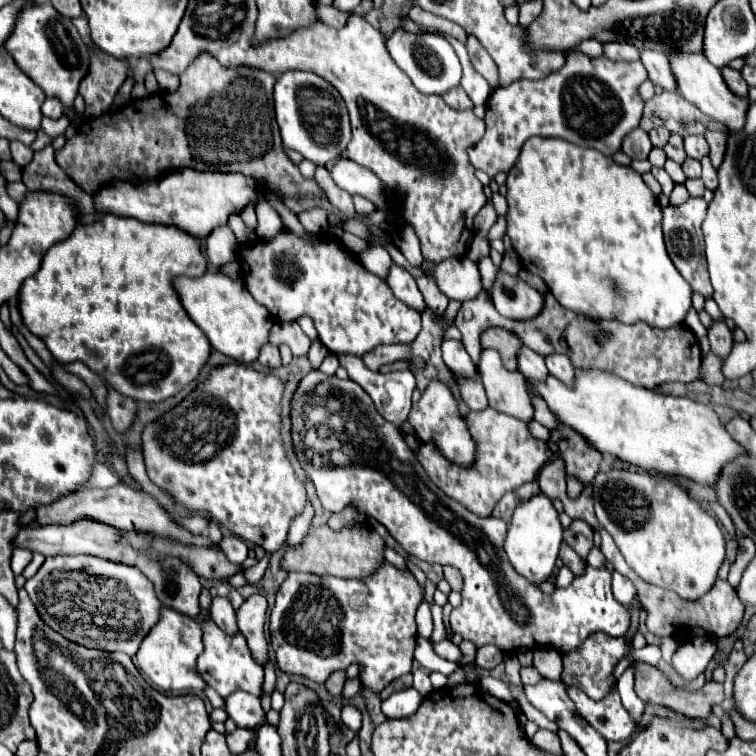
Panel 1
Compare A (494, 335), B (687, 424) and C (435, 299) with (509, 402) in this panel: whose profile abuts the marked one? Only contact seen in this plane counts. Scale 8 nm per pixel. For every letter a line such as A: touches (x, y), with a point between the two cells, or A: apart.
A: touches (500, 360)
B: touches (526, 386)
C: apart

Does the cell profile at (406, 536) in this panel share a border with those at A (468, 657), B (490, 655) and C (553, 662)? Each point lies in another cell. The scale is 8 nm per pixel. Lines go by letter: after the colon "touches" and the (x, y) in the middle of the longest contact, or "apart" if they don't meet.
A: touches (471, 641)
B: touches (493, 645)
C: touches (550, 646)

